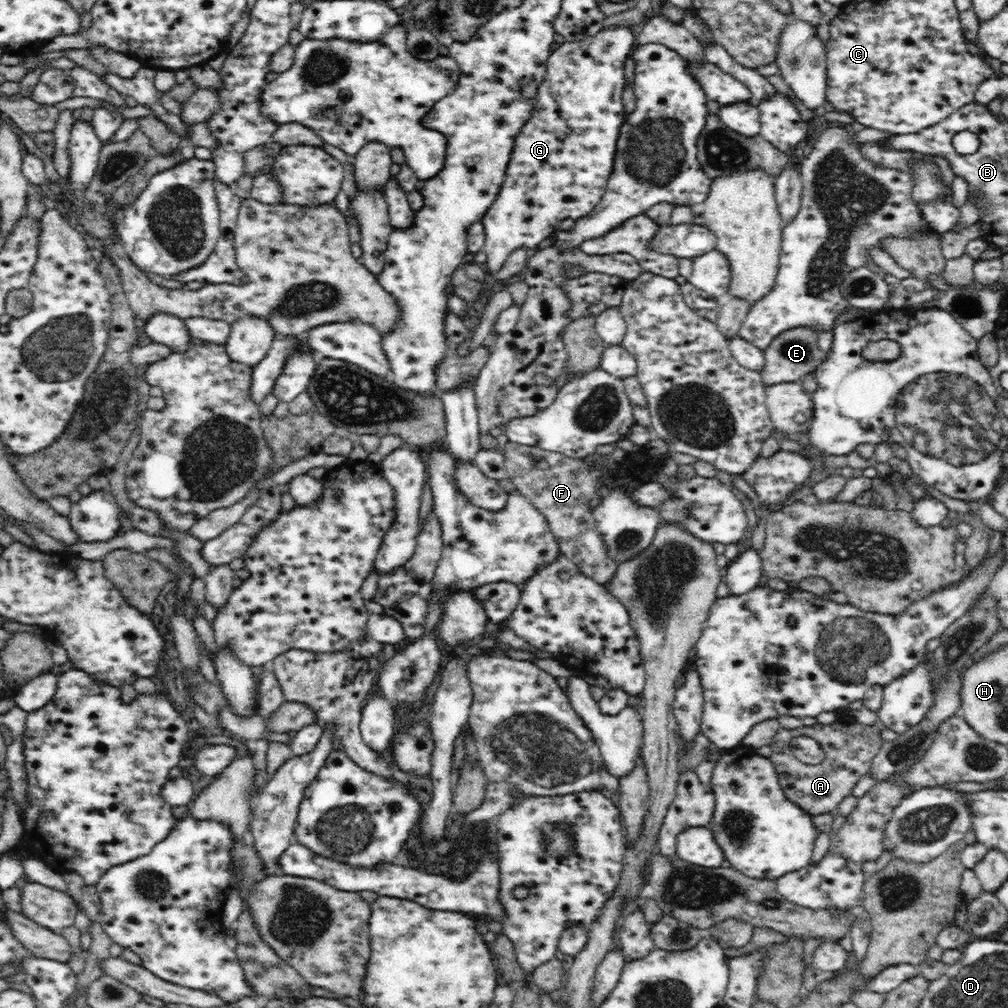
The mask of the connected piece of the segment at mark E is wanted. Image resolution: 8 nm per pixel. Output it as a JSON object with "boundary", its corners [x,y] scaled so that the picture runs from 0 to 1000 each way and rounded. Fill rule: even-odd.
{"boundary":[[[805,322],[792,323],[774,329],[766,341],[757,347],[759,353],[759,363],[754,367],[758,382],[768,383],[776,380],[794,379],[798,373],[808,369],[813,360],[820,356],[821,350],[812,345],[812,332],[814,327],[807,325]]]}

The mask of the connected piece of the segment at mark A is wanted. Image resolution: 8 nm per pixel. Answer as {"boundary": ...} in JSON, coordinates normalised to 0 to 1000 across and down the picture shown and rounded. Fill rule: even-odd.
{"boundary":[[[833,712],[822,720],[812,717],[809,720],[796,720],[788,724],[774,722],[763,738],[766,747],[762,752],[769,759],[769,766],[773,770],[774,780],[780,787],[781,793],[806,809],[817,808],[829,803],[839,790],[845,789],[845,782],[851,773],[863,767],[863,756],[872,748],[877,738],[873,734],[873,722],[875,722],[875,715],[867,720],[855,720],[849,715],[840,716],[838,712]],[[788,731],[804,731],[813,737],[818,748],[813,760],[782,758],[783,736]]]}

